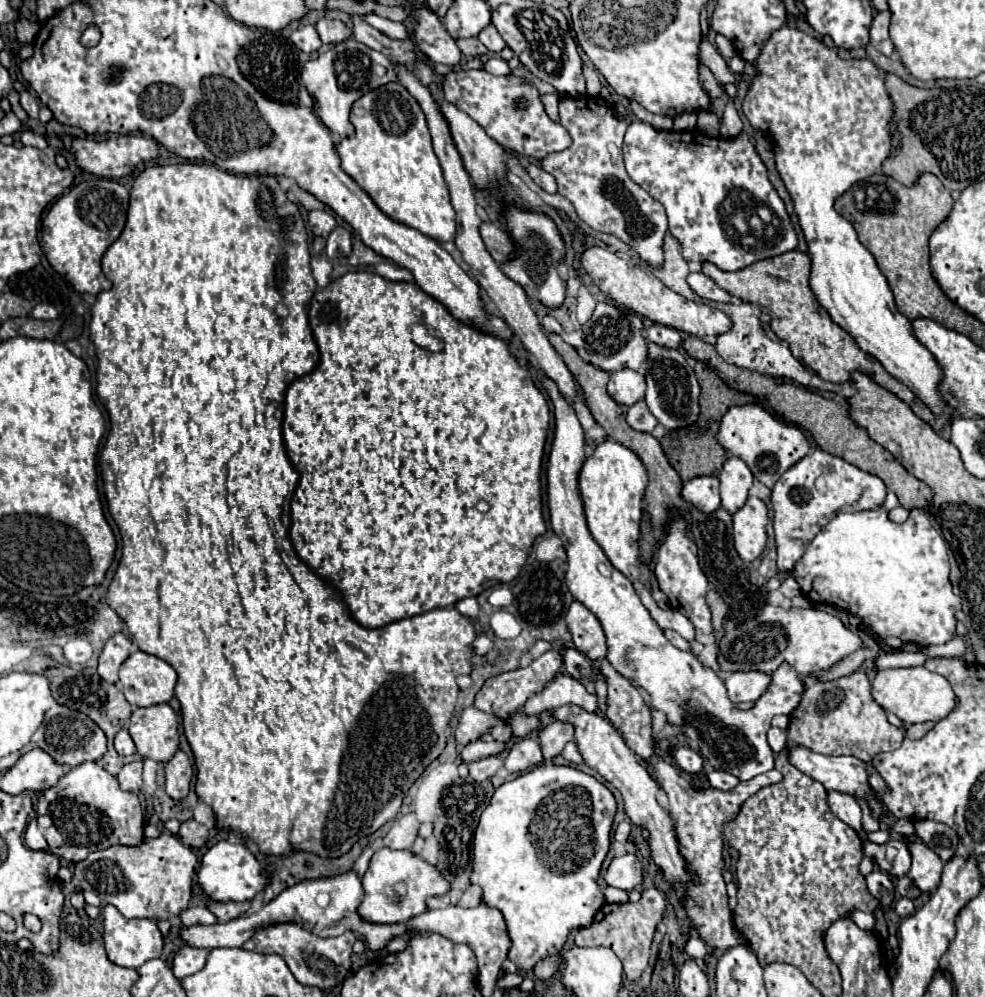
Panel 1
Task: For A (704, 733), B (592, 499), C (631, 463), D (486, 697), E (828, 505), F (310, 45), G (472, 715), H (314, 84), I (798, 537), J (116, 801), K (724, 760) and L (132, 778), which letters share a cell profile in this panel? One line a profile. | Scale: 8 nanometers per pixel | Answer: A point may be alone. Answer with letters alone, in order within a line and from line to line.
A K
B C
D
E I
F
G
H
J
L

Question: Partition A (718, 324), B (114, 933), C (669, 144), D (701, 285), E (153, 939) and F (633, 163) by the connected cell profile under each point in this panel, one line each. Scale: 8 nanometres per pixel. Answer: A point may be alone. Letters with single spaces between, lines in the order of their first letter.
A
B E
C F
D

